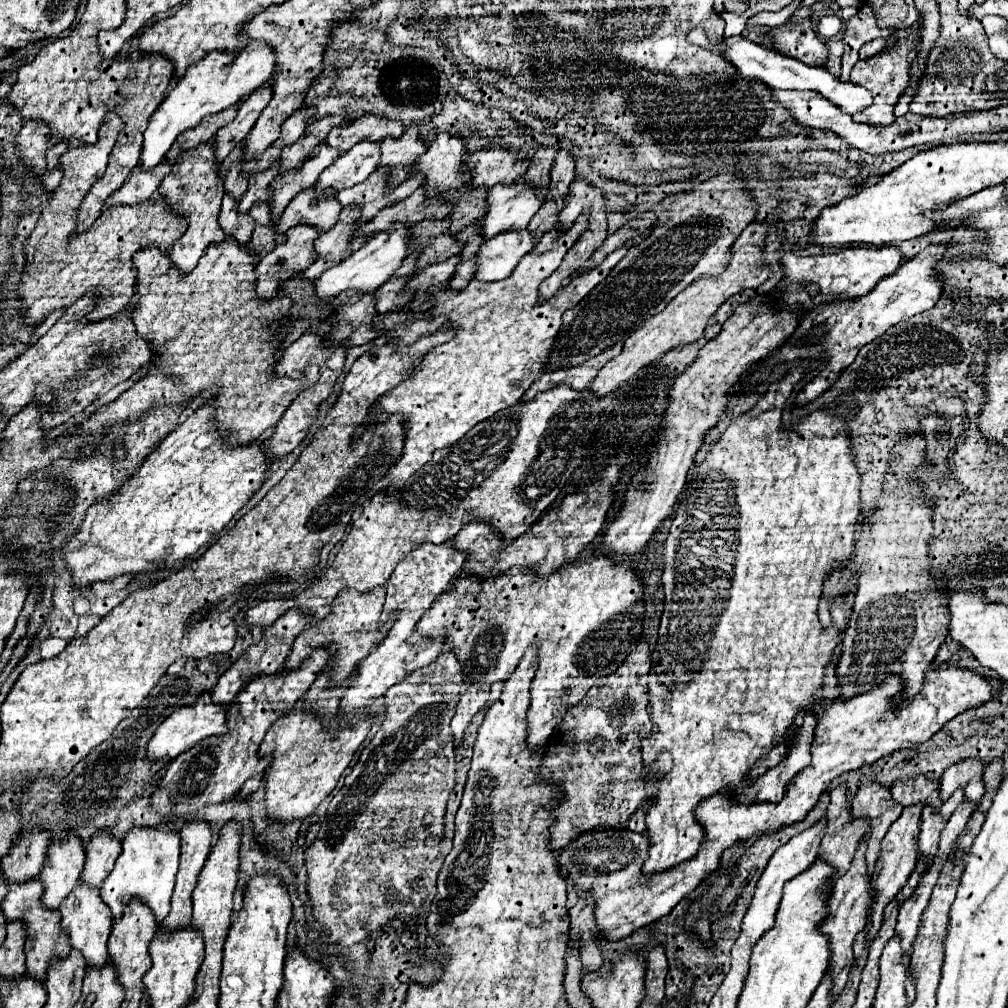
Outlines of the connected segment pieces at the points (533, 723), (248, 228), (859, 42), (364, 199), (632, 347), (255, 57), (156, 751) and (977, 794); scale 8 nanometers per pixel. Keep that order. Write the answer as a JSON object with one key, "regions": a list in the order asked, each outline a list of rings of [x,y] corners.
{"regions":[[[[596,558],[596,560],[588,560],[588,562],[580,562],[580,564],[564,564],[560,566],[554,574],[546,576],[546,578],[534,578],[528,570],[522,570],[522,568],[512,568],[508,570],[506,574],[502,574],[500,578],[494,578],[494,580],[482,580],[482,582],[470,582],[470,588],[466,594],[460,596],[458,604],[454,610],[450,612],[444,612],[444,620],[442,620],[442,612],[434,618],[436,626],[426,626],[426,616],[418,622],[416,626],[416,632],[420,632],[422,636],[428,634],[428,638],[440,638],[442,632],[444,632],[444,646],[446,650],[452,650],[458,658],[458,662],[462,664],[464,668],[464,682],[468,686],[478,686],[478,688],[490,688],[494,682],[504,682],[508,680],[508,676],[516,670],[522,654],[526,652],[526,648],[534,646],[536,652],[538,652],[538,658],[540,658],[540,664],[538,664],[538,672],[532,680],[532,688],[530,688],[530,708],[526,712],[526,722],[528,722],[528,738],[526,738],[526,744],[528,744],[528,750],[530,752],[540,752],[546,744],[546,740],[552,736],[552,732],[556,730],[556,726],[560,724],[560,720],[564,718],[564,714],[568,712],[568,708],[576,706],[576,702],[582,700],[582,696],[594,686],[594,682],[606,672],[606,670],[612,670],[616,672],[616,668],[624,662],[624,658],[632,652],[632,648],[638,644],[640,636],[642,636],[642,620],[644,620],[644,598],[642,598],[642,582],[638,580],[638,576],[634,574],[632,566],[628,560],[624,560],[622,564],[614,564],[612,560],[608,558]]],[[[228,194],[222,198],[222,210],[220,210],[220,216],[218,216],[218,224],[224,230],[224,234],[228,238],[236,238],[236,242],[240,246],[246,246],[250,242],[252,230],[256,226],[246,214],[244,216],[238,214],[236,202]]],[[[864,4],[856,16],[852,16],[846,24],[844,24],[844,56],[842,56],[842,80],[848,80],[852,66],[858,62],[858,50],[864,44],[876,40],[878,38],[886,38],[891,36],[895,29],[881,29],[876,26],[876,18],[874,12],[868,4]]],[[[378,168],[364,182],[334,194],[342,206],[356,204],[360,208],[362,216],[360,216],[358,226],[372,220],[382,208],[388,208],[388,206],[408,198],[422,184],[422,176],[412,176],[406,182],[402,182],[400,186],[396,186],[392,192],[386,192],[386,176],[384,174],[386,174],[386,168]]],[[[758,222],[748,224],[748,228],[740,234],[736,244],[732,244],[732,260],[730,260],[728,268],[716,278],[700,278],[700,280],[696,280],[696,284],[690,284],[688,288],[684,288],[684,292],[680,292],[680,296],[670,300],[668,306],[662,312],[658,312],[650,320],[646,320],[642,328],[632,332],[626,338],[620,356],[610,360],[598,372],[598,376],[594,378],[594,382],[590,386],[590,392],[594,396],[602,398],[602,396],[610,394],[612,390],[616,390],[620,384],[624,384],[628,378],[632,378],[638,370],[652,364],[662,354],[666,354],[666,352],[670,352],[670,350],[674,350],[678,346],[696,342],[702,336],[708,318],[716,312],[716,308],[724,300],[728,300],[732,294],[738,294],[738,292],[742,292],[746,288],[758,288],[768,278],[768,268],[766,268],[766,264],[764,264],[764,260],[760,256],[760,250],[762,250],[762,246],[766,242],[766,232],[768,232],[768,228],[758,224]]],[[[252,42],[242,52],[224,54],[224,52],[210,52],[204,60],[192,64],[182,80],[168,92],[168,96],[160,102],[156,112],[152,114],[148,128],[144,132],[142,152],[140,152],[140,168],[152,170],[160,164],[164,154],[170,150],[178,134],[190,130],[200,124],[200,120],[208,114],[218,114],[228,110],[242,100],[246,100],[256,88],[266,84],[274,72],[274,52],[264,42]]],[[[204,692],[204,696],[198,698],[196,704],[192,706],[184,706],[176,712],[172,712],[154,732],[154,736],[150,738],[148,746],[146,746],[146,756],[148,760],[156,762],[158,766],[174,760],[178,754],[186,752],[188,748],[192,748],[198,740],[204,740],[208,736],[214,734],[224,734],[226,732],[226,710],[222,706],[212,704],[210,700],[210,692]]],[[[968,758],[952,768],[948,768],[940,780],[940,800],[946,802],[956,790],[964,790],[964,800],[972,804],[980,804],[984,796],[982,784],[982,762],[978,758]]]]}

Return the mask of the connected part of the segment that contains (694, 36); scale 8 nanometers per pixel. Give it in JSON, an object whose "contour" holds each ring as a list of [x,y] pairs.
{"contour":[[[692,30],[692,32],[688,34],[688,40],[690,40],[692,44],[696,44],[696,46],[702,46],[702,48],[714,50],[714,44],[706,38],[706,34],[704,34],[702,30]]]}

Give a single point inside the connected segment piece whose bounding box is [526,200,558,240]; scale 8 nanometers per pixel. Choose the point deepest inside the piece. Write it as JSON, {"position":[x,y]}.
{"position":[547,218]}

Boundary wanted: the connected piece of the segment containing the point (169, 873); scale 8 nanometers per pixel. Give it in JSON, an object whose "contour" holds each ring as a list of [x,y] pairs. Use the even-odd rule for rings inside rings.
{"contour":[[[134,828],[122,840],[122,854],[116,860],[114,870],[102,882],[100,896],[112,910],[112,920],[116,922],[124,908],[132,900],[140,900],[146,904],[160,924],[170,912],[170,898],[174,890],[174,880],[178,872],[178,856],[180,856],[180,836],[176,832],[164,832],[160,828]]]}

